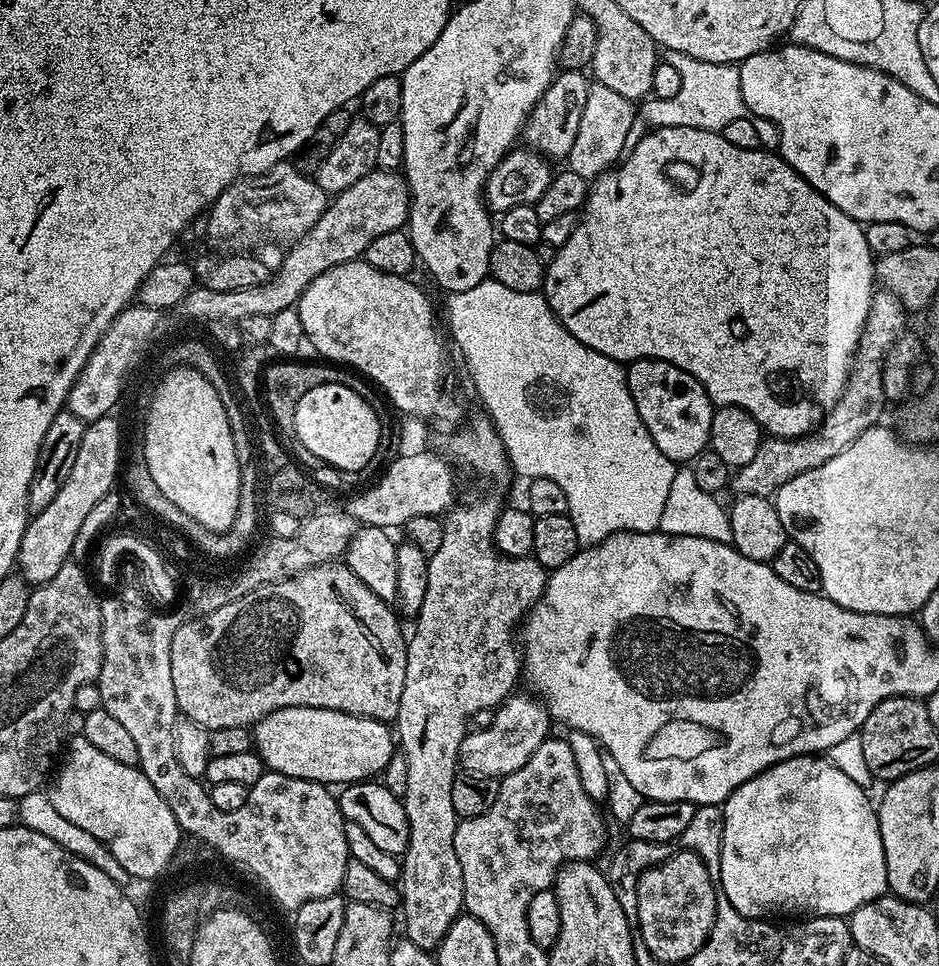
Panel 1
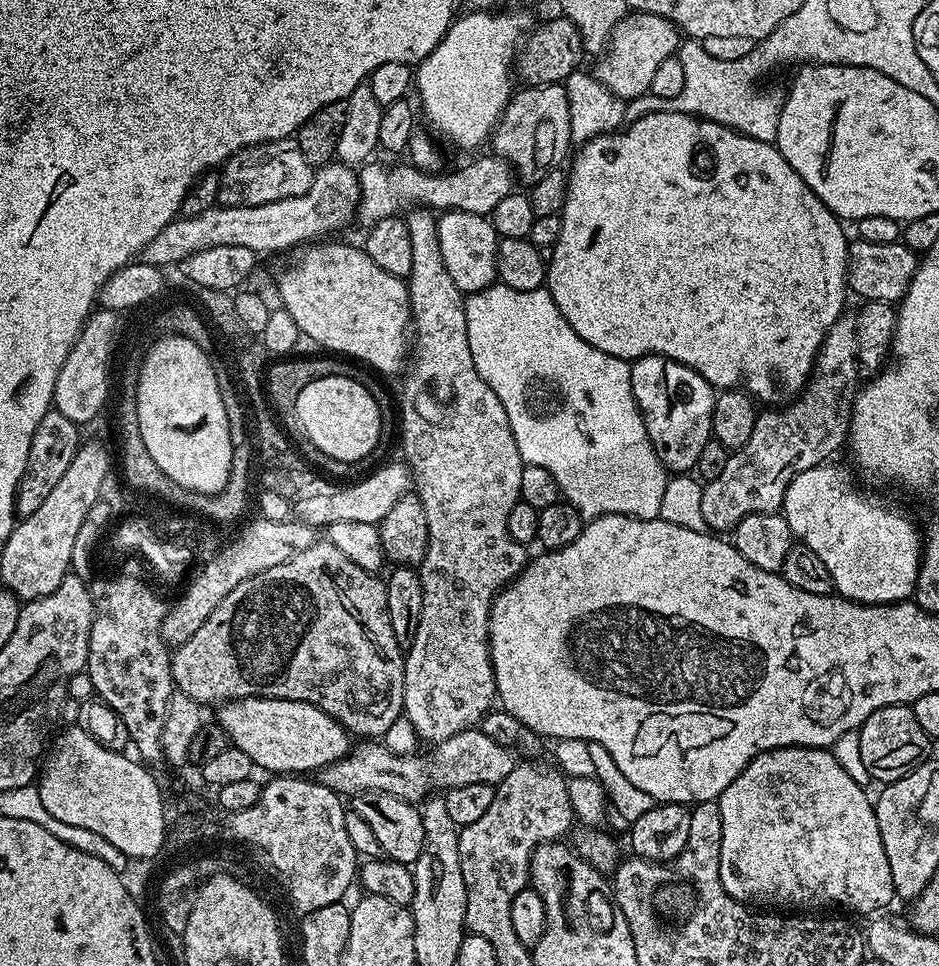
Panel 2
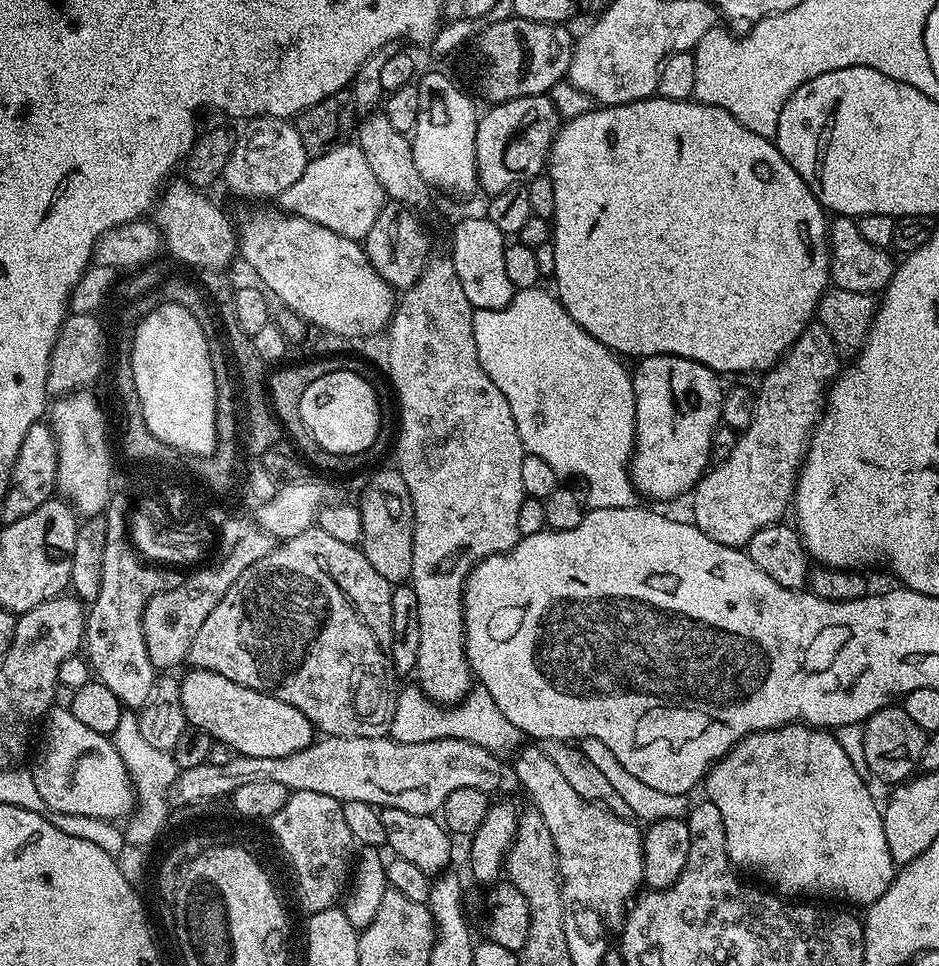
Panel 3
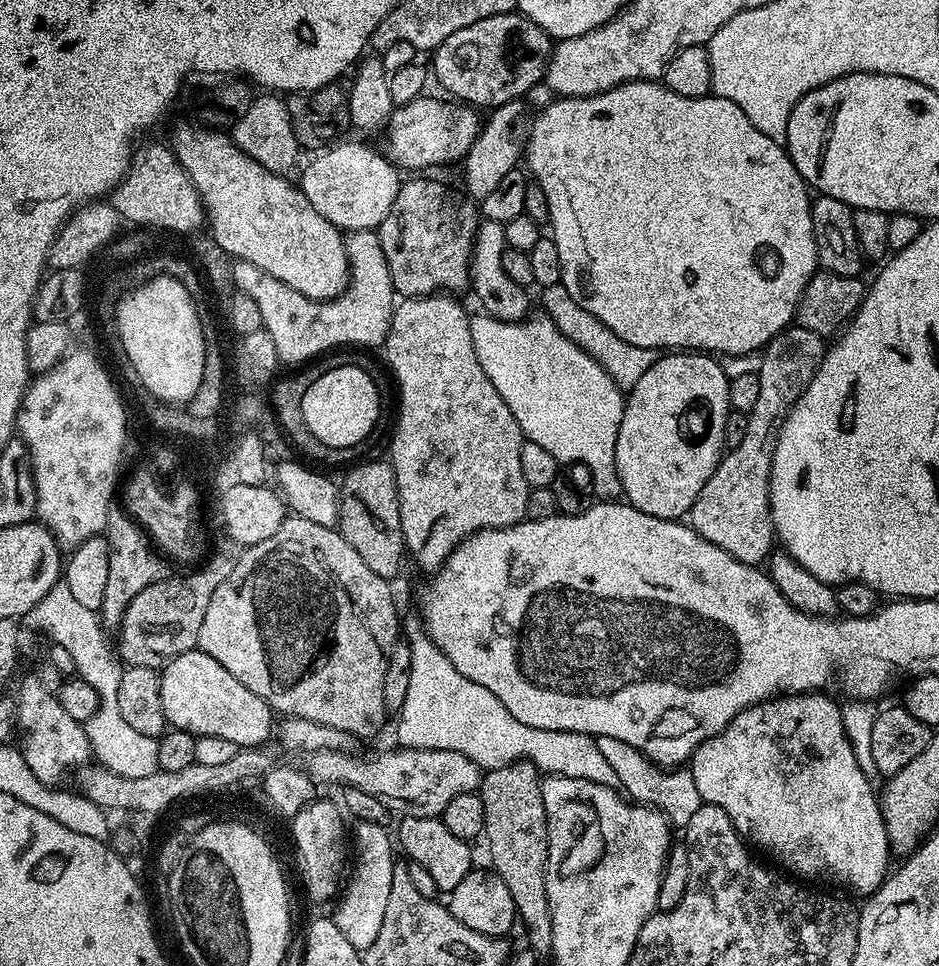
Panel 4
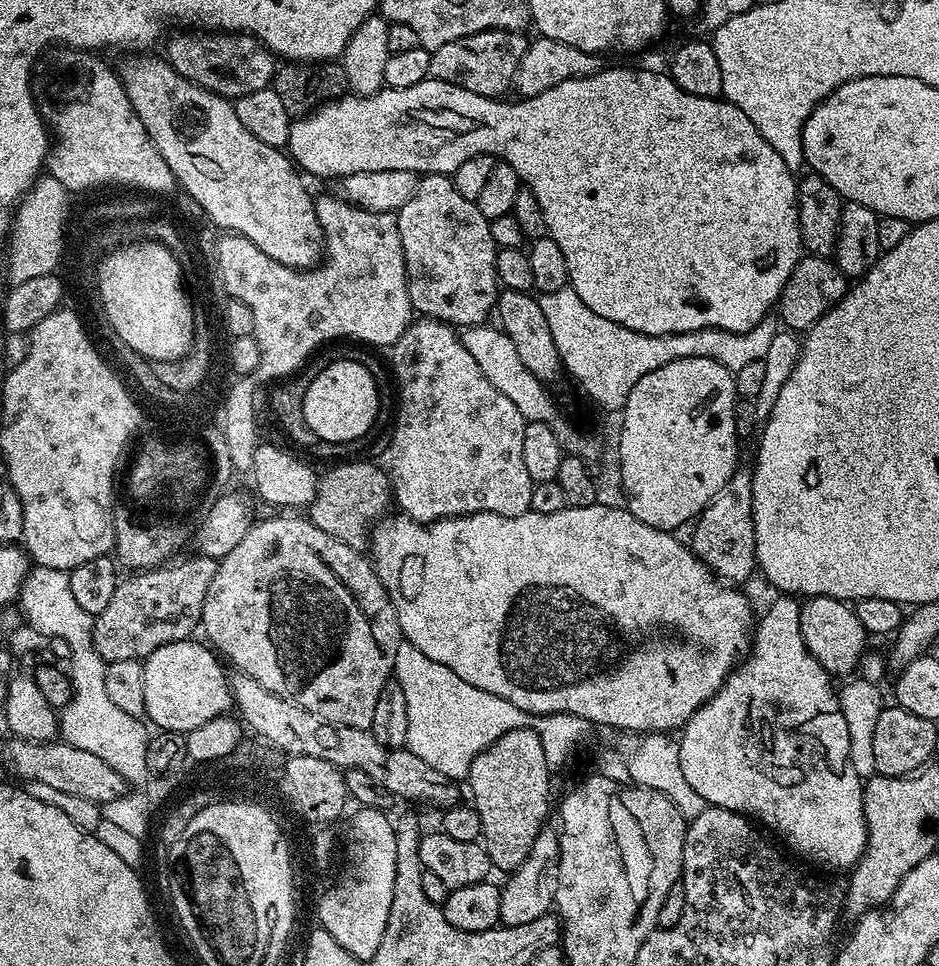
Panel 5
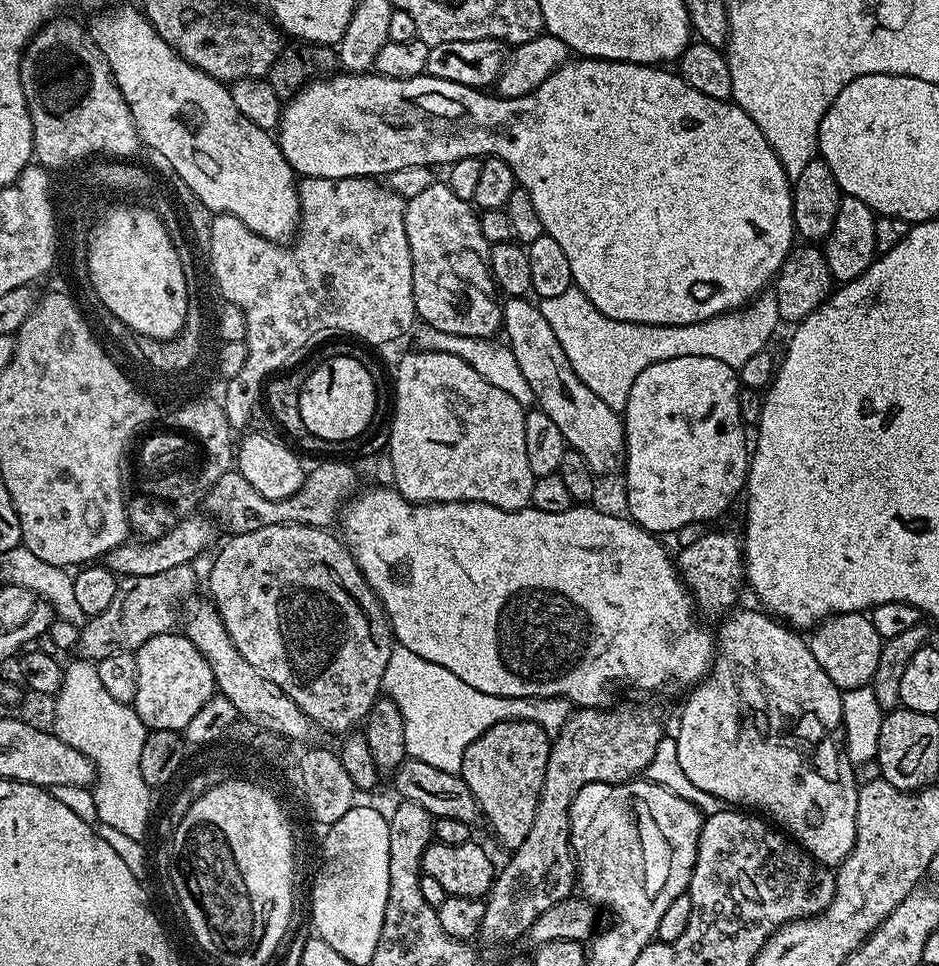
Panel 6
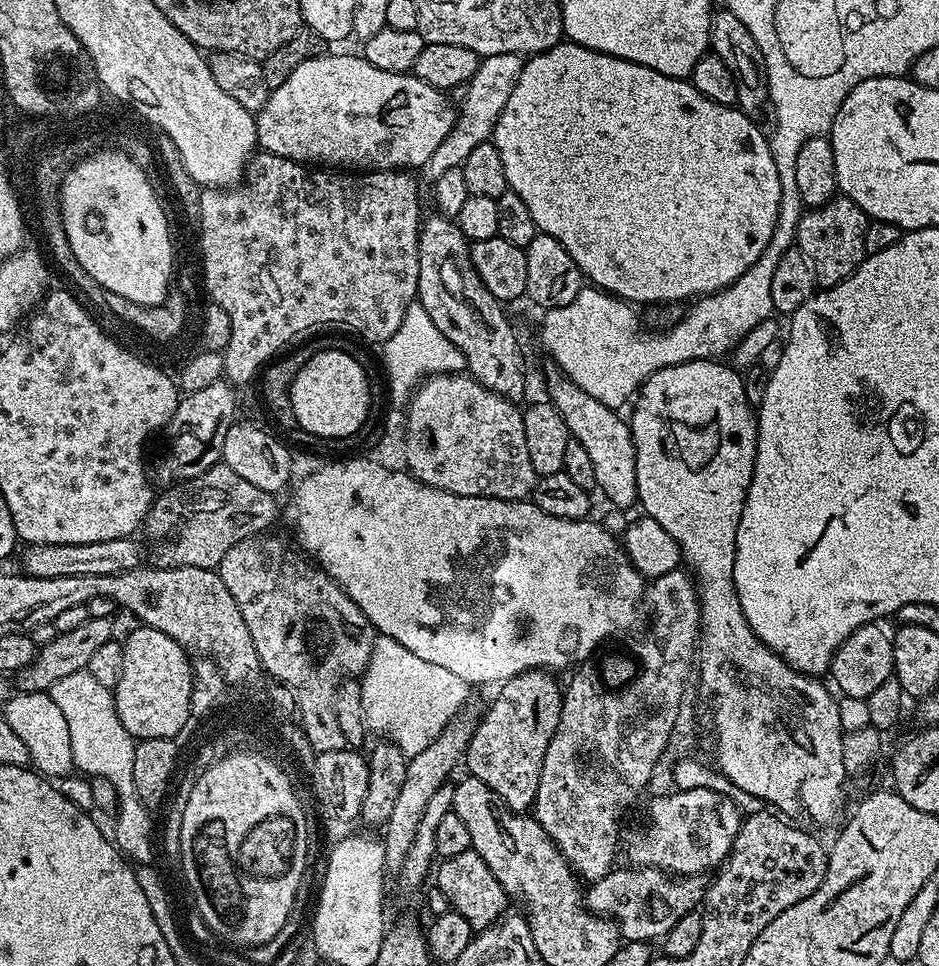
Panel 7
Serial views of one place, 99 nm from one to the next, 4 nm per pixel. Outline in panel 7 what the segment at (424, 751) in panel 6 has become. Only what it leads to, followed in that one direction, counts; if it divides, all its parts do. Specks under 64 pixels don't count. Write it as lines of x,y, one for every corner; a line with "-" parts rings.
382,635
373,641
371,662
359,686
367,719
385,728
389,732
385,733
408,758
421,754
440,740
439,736
459,714
470,692
470,685
458,678
458,674
450,674
450,670
434,666
434,662
425,662
418,654
410,654
406,646
394,642
394,638

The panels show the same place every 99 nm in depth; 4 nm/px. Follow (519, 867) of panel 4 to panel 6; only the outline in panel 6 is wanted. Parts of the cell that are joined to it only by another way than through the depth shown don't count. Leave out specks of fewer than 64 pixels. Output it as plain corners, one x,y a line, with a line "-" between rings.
507,720
490,726
462,754
458,775
473,792
483,816
492,823
497,838
508,850
519,847
530,833
551,748
550,734
541,724
532,720

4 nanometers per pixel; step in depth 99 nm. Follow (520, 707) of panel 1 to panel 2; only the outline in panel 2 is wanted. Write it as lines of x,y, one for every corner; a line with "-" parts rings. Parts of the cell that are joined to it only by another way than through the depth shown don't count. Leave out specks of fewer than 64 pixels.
468,728
443,740
431,749
429,756
399,756
382,742
357,744
360,745
357,748
355,745
340,760
319,770
319,783
341,794
385,792
403,800
420,802
433,790
447,790
473,782
486,782
493,786
501,784
506,774
510,774
510,770
514,770
518,763
517,757
512,757
514,752
511,747
500,745
476,728

